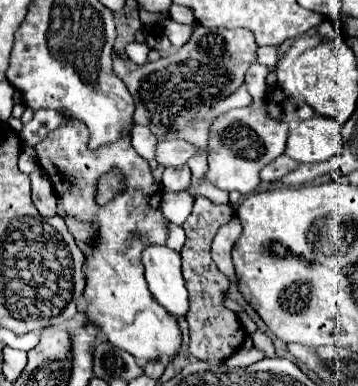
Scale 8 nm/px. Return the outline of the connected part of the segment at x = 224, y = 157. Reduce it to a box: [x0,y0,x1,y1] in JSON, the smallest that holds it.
[207,106,287,196]

